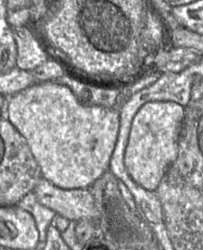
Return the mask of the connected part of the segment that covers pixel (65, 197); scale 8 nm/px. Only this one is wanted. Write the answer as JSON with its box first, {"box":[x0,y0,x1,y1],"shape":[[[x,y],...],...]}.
{"box":[32,177,99,224],"shape":[[[41,177],[32,192],[40,204],[57,215],[70,221],[86,219],[97,224],[99,212],[90,188],[61,189]]]}

